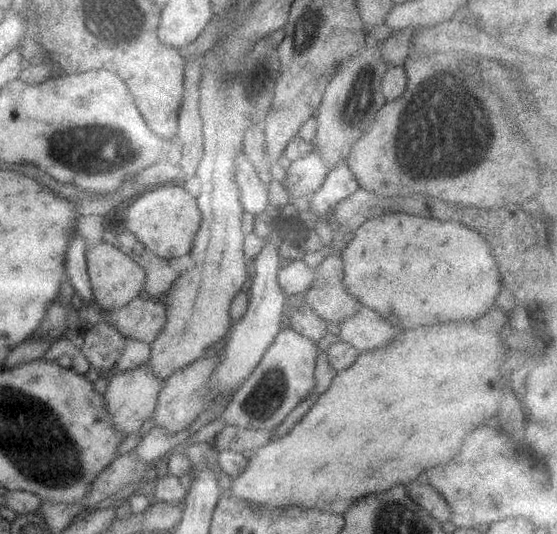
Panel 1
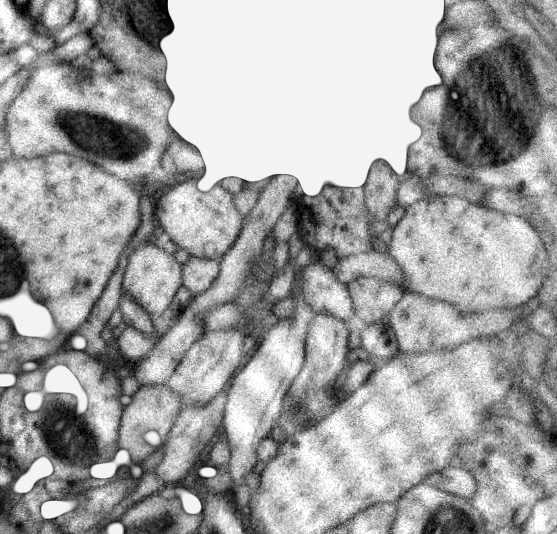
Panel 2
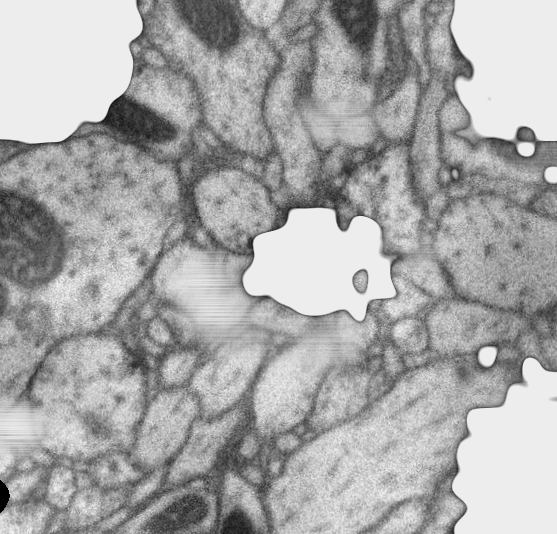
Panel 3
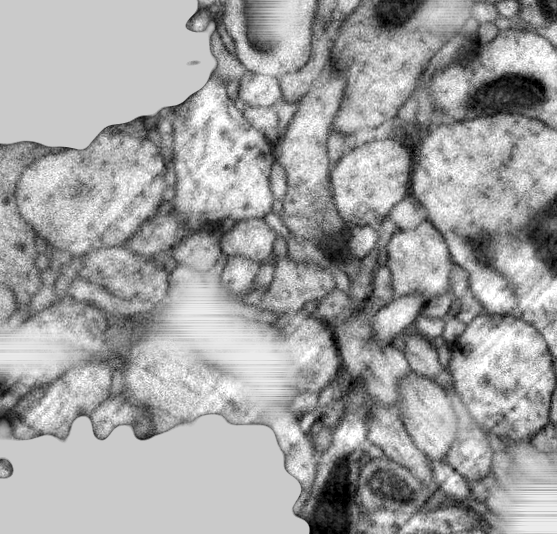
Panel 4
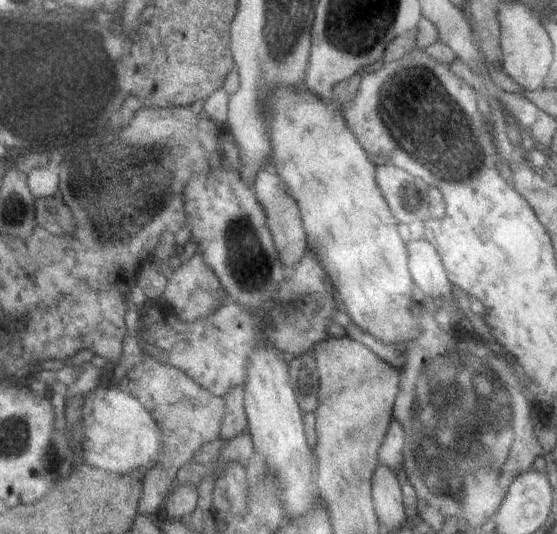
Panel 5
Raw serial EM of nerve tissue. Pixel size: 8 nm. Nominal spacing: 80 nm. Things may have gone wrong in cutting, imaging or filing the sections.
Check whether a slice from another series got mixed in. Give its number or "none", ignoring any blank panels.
5

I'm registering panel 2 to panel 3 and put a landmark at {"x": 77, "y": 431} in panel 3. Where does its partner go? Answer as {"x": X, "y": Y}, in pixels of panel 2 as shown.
{"x": 50, "y": 444}

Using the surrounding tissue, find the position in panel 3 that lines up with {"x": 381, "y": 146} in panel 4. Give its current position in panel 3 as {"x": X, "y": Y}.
{"x": 227, "y": 173}

